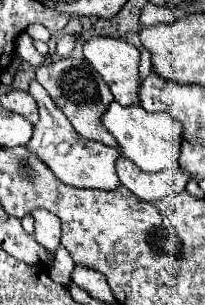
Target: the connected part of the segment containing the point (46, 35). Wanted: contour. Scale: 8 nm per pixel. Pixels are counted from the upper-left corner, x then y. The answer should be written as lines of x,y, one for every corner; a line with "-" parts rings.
30,25
30,27
26,29
26,33
28,33
32,39
40,39
40,41
44,41
44,43
48,43
48,39
52,37
52,33
50,33
44,25

